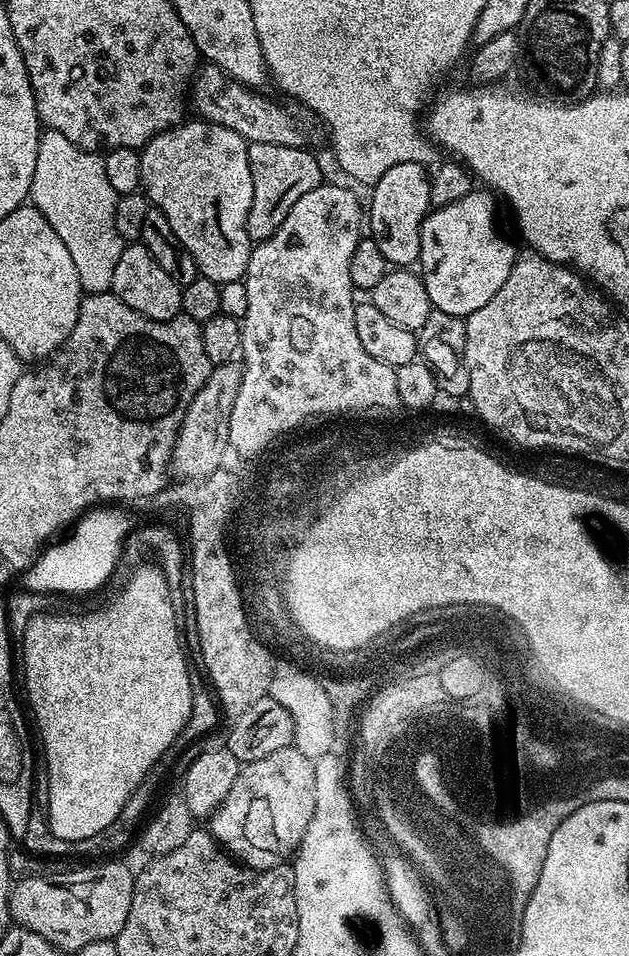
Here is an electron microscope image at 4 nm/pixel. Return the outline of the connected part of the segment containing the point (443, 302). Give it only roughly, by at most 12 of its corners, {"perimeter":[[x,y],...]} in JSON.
{"perimeter":[[473,190],[422,222],[418,272],[437,312],[467,318],[517,249],[497,197]]}

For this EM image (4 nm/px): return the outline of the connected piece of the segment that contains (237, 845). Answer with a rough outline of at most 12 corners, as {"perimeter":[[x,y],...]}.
{"perimeter":[[296,747],[243,765],[210,831],[266,869],[314,818],[316,765]]}

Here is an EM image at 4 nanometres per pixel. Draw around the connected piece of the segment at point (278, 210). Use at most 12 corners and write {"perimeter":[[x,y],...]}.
{"perimeter":[[248,145],[248,236],[269,240],[322,183],[308,148]]}

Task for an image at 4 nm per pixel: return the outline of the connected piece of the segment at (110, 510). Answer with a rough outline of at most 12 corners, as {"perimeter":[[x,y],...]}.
{"perimeter":[[98,506],[22,573],[29,592],[82,596],[112,574],[133,514]]}

